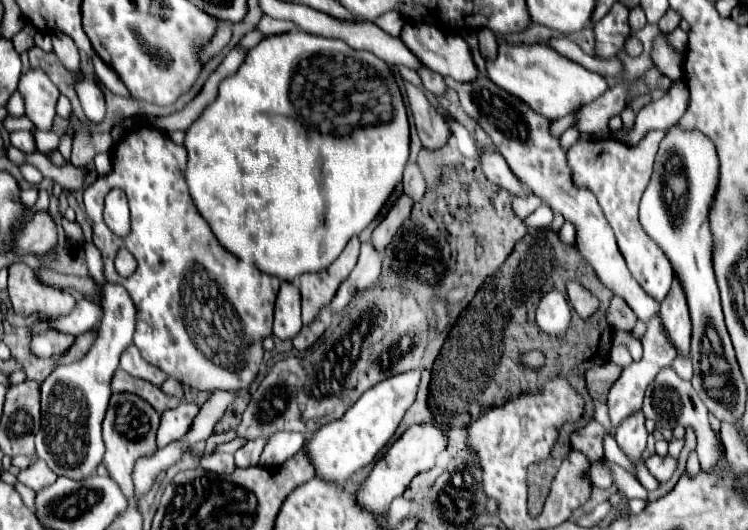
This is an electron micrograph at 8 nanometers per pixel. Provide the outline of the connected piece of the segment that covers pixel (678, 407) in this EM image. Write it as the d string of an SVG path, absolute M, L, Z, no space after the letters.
M665 368L665 372L661 372L657 376L657 380L653 380L645 392L645 402L643 402L643 412L647 418L651 418L653 422L657 422L663 428L675 428L675 426L685 426L685 428L695 428L697 438L699 438L699 448L697 448L697 456L699 456L699 464L703 472L711 472L711 466L715 464L715 460L719 458L719 448L717 448L717 438L709 426L707 420L707 408L703 408L703 402L699 400L699 396L695 396L695 390L691 388L691 382L679 378L675 374L673 368Z

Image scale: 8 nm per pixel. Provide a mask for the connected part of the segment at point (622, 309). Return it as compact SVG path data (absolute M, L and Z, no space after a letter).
M615 296L611 300L611 306L609 306L609 312L607 312L607 320L611 326L615 328L635 328L635 322L637 322L637 316L635 312L627 306L627 302L619 296Z

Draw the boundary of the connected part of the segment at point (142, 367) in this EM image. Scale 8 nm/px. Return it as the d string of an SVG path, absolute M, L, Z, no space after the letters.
M129 346L123 354L121 354L121 362L119 362L119 368L125 370L127 374L135 376L135 378L141 378L141 380L147 380L155 386L161 386L167 378L163 376L163 372L159 372L155 366L147 364L141 356L139 356L139 350L135 346Z

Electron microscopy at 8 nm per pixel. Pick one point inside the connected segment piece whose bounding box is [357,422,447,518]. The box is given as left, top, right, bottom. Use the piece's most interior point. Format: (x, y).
(416, 450)

